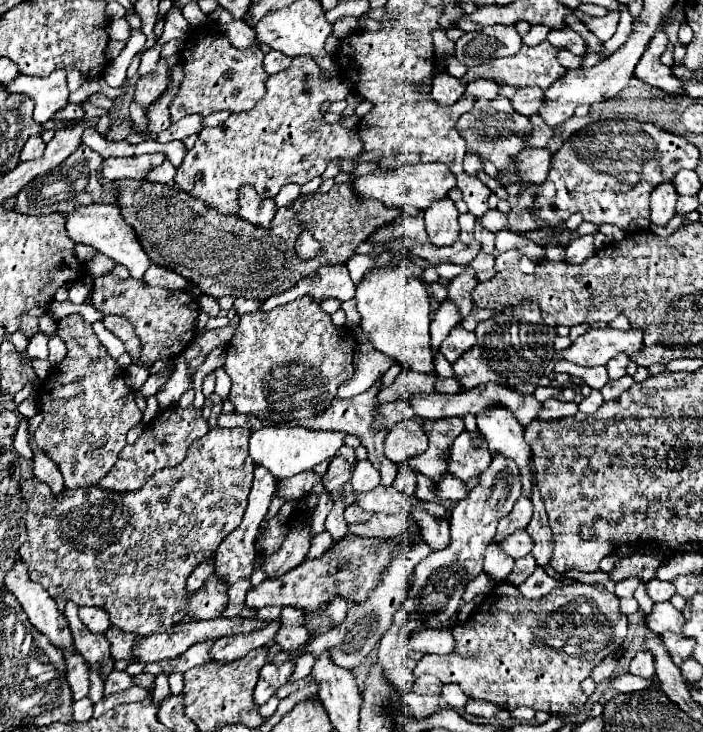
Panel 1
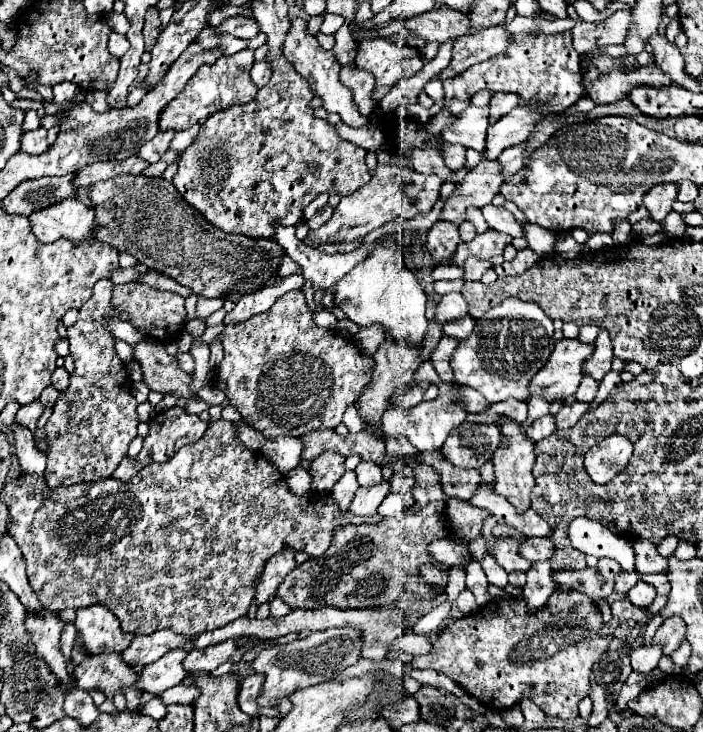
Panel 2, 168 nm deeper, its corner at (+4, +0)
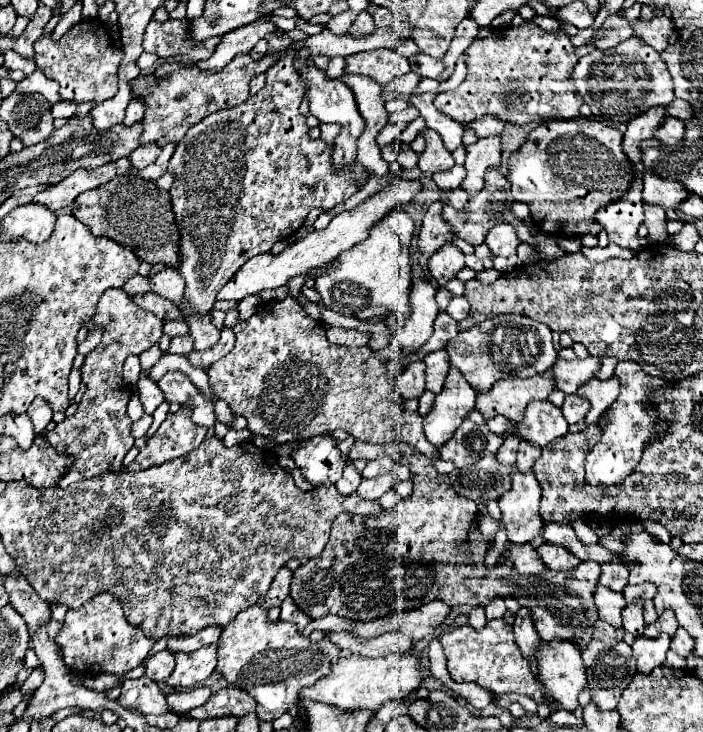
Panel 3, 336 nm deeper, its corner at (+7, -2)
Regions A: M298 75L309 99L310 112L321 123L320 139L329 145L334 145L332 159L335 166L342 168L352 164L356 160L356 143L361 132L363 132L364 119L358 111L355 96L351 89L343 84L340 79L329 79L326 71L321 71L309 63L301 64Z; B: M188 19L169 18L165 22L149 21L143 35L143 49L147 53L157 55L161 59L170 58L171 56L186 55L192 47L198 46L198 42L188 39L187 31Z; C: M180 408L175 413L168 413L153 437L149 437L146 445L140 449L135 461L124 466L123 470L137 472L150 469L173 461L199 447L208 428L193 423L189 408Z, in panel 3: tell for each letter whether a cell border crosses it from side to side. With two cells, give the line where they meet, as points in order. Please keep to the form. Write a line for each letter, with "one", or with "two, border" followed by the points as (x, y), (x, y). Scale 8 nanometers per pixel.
A: two, border (321, 124), (336, 122), (341, 127), (334, 144)
B: one
C: one

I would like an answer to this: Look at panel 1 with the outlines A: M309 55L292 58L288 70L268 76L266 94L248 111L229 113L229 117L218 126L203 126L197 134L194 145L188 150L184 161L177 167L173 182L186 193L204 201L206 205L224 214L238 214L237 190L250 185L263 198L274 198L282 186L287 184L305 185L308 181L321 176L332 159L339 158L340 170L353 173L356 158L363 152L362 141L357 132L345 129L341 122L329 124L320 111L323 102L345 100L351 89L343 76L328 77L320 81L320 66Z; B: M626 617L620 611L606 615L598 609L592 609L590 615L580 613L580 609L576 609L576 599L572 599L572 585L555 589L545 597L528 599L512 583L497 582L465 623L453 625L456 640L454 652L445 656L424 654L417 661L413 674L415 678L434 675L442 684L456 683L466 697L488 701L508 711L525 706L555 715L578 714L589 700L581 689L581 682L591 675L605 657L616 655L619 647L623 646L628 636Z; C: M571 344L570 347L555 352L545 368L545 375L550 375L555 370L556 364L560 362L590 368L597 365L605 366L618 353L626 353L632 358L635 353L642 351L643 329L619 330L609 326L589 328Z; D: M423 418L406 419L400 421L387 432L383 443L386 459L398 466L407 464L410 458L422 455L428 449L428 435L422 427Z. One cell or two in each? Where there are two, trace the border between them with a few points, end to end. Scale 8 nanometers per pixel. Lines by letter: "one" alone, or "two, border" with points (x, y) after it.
A: one
B: one
C: one
D: one

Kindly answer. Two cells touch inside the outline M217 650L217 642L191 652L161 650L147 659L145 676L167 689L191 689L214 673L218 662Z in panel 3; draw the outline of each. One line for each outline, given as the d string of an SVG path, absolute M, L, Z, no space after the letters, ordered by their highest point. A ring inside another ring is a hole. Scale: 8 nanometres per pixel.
M213 642L195 651L174 653L176 665L165 687L186 690L207 679L216 670L217 650L217 642Z
M161 650L147 659L145 676L155 681L155 683L165 686L175 665L174 653L168 650Z

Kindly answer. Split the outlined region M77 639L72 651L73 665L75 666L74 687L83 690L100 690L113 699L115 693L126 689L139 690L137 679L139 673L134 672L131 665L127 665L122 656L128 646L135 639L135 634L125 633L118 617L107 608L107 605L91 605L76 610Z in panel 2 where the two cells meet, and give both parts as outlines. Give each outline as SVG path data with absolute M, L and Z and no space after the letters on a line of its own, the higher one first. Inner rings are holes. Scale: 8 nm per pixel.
M91 605L76 610L77 640L81 651L90 655L104 653L123 655L135 639L135 634L125 633L118 617L107 605Z
M76 639L71 655L75 666L75 688L100 690L107 695L107 699L113 699L115 693L126 689L139 690L139 673L134 672L120 654L90 655L81 651L79 640Z

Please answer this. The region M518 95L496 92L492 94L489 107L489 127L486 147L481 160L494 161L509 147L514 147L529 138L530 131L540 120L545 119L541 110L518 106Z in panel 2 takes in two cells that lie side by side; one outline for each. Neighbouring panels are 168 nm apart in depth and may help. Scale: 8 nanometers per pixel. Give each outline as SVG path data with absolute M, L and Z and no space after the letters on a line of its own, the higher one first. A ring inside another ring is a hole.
M496 92L492 94L492 98L490 99L490 107L489 107L489 115L488 121L489 124L496 124L497 121L501 117L508 115L511 113L513 109L518 106L519 98L518 95L513 93L504 93L504 92Z
M517 106L511 113L501 117L496 124L489 124L486 147L481 152L481 160L498 160L501 153L509 147L525 142L530 136L530 131L545 117L541 110Z

